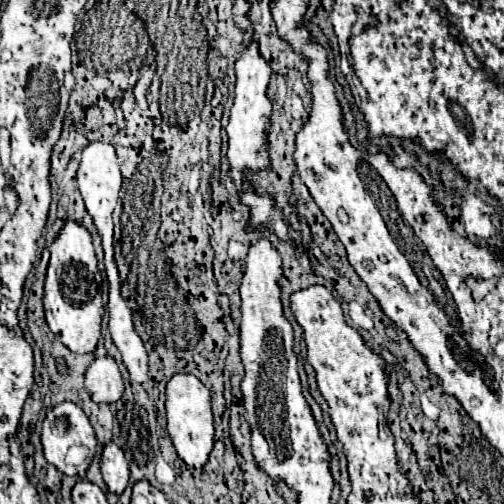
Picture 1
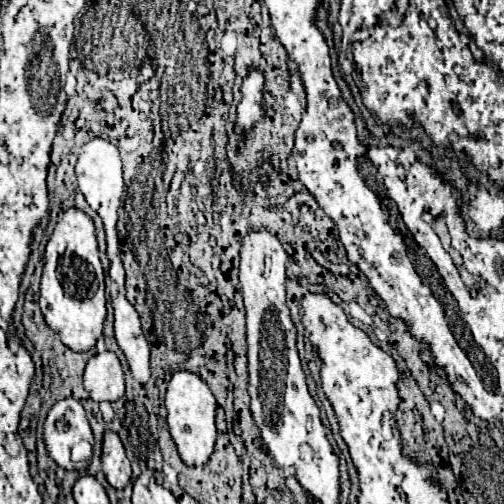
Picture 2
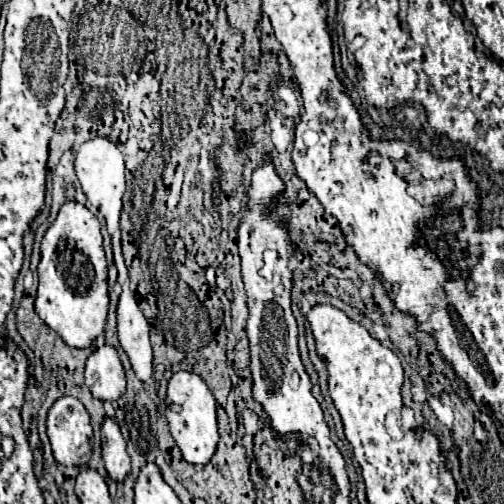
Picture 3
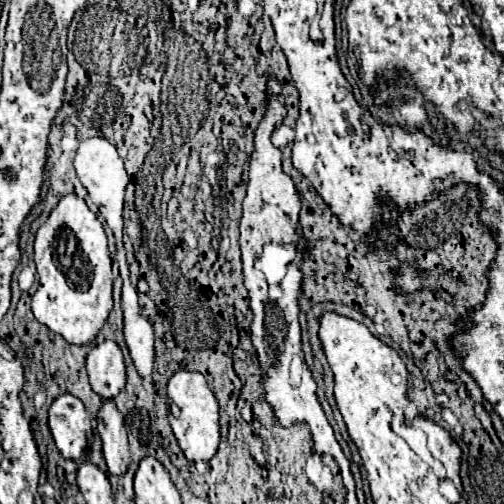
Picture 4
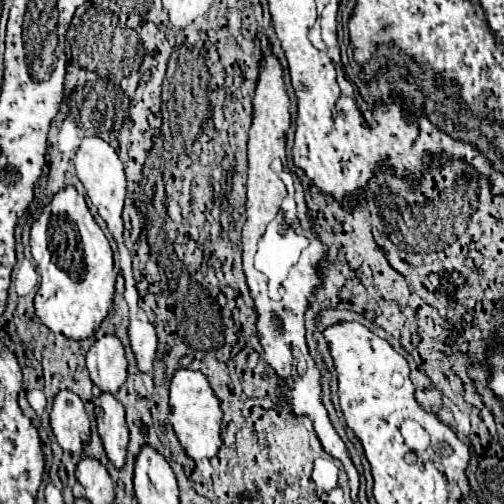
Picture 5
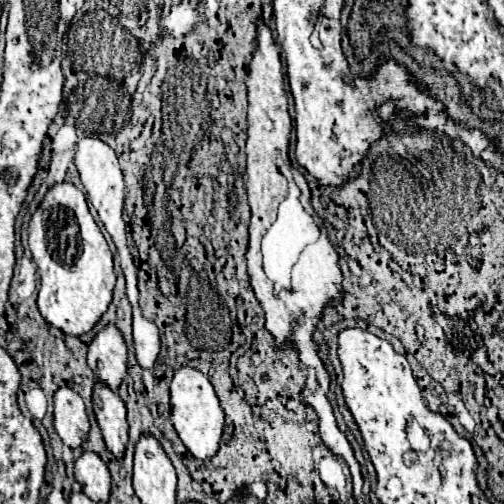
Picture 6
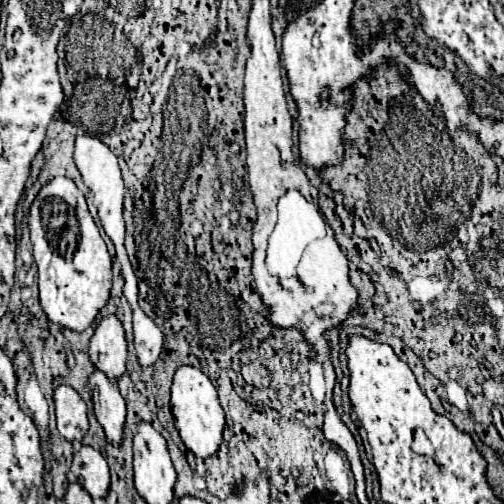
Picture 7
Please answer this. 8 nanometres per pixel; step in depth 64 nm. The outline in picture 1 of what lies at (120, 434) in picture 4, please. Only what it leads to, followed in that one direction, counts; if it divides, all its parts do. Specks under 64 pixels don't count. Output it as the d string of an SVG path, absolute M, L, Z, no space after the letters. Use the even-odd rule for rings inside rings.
M108 442L102 452L102 476L110 492L122 494L130 480L130 466L118 444Z

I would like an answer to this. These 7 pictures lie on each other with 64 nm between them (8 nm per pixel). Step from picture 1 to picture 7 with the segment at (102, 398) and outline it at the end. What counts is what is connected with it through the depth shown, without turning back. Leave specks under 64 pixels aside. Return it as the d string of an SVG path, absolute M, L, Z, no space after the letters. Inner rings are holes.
M116 314L104 316L90 340L90 360L112 382L126 372L126 336Z

